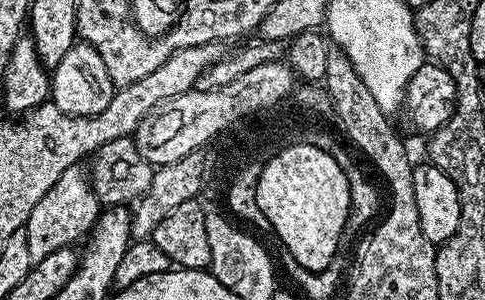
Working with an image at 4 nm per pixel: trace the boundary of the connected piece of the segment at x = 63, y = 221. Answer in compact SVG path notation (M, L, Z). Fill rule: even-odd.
M80 165L67 168L67 172L63 172L63 176L55 180L55 184L51 184L47 196L43 196L39 204L35 204L35 212L31 212L31 216L25 221L23 229L27 232L27 248L31 252L33 263L51 256L51 252L59 248L80 243L93 229L102 209L93 186L89 183L88 173Z

